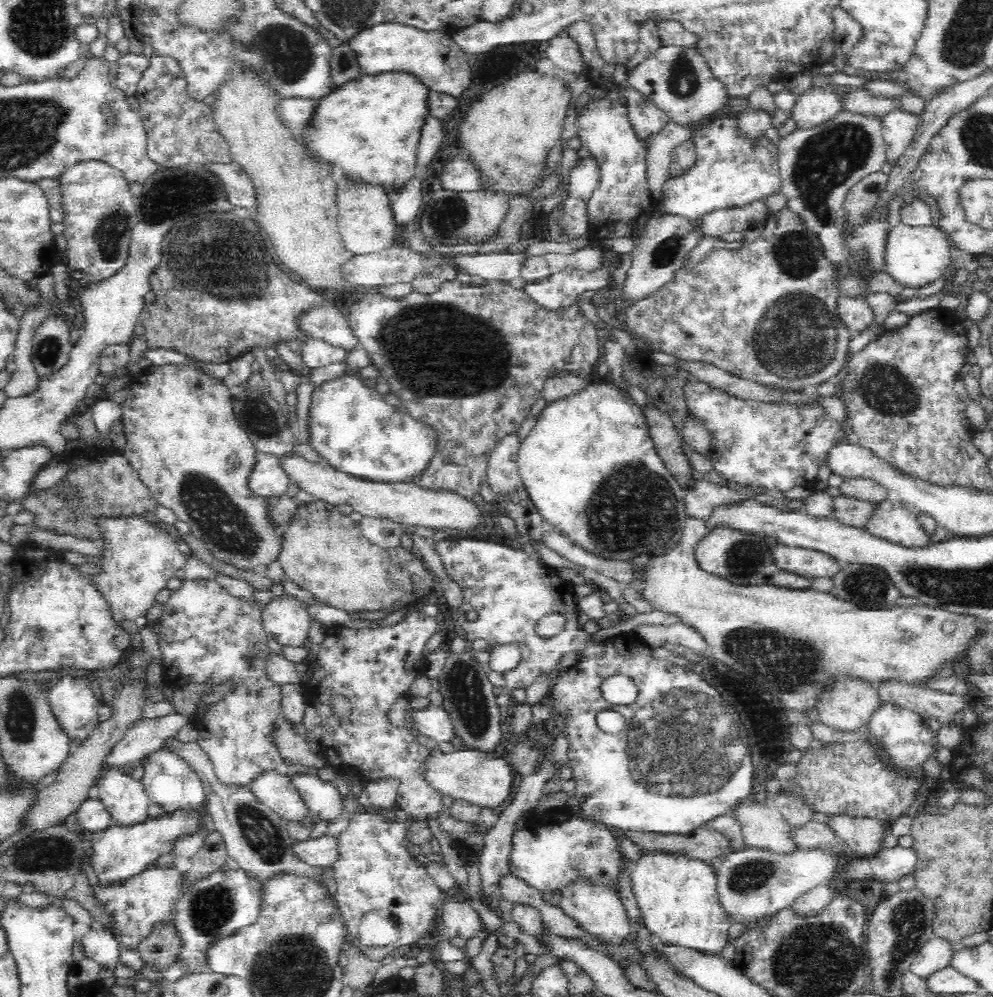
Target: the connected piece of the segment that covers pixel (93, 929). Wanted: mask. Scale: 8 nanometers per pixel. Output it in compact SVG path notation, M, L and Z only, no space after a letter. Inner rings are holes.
M96 924L90 925L83 937L85 956L94 959L104 970L115 969L121 963L120 945L112 931Z

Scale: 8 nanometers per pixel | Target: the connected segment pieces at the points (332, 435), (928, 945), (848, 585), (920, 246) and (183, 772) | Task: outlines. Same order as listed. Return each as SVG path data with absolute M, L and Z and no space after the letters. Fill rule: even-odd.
M349 373L315 387L308 420L312 448L336 470L365 481L417 482L434 457L437 445L435 432L408 411L385 402L383 395L362 381L354 373Z
M932 935L914 957L910 970L923 979L951 964L957 945L940 936Z
M840 562L833 572L832 586L837 597L863 609L891 607L901 596L884 568L876 565Z
M902 223L886 233L882 267L902 287L915 289L945 274L950 262L952 243L939 228L932 226L908 226Z
M160 747L148 751L139 762L142 762L142 768L144 768L143 779L140 782L150 804L157 804L170 814L182 810L195 810L200 806L200 802L203 802L206 794L203 782L198 773L180 755Z

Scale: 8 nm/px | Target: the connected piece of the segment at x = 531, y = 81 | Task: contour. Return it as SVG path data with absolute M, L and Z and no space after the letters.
M528 68L506 80L504 92L502 86L496 86L494 92L490 90L472 106L468 122L462 128L462 146L480 163L487 179L484 189L505 190L512 196L520 196L519 193L527 193L541 184L546 175L544 160L560 143L572 98L574 92L568 76L540 74L536 68Z

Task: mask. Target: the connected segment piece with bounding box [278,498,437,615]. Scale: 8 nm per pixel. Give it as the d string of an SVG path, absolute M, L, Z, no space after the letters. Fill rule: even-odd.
M314 498L313 502L299 502L298 514L284 531L284 548L278 562L284 567L289 580L302 590L310 592L317 603L324 603L351 615L353 612L396 612L400 608L422 602L434 594L437 578L427 568L415 550L400 545L383 549L363 536L358 522L340 513L333 504Z

